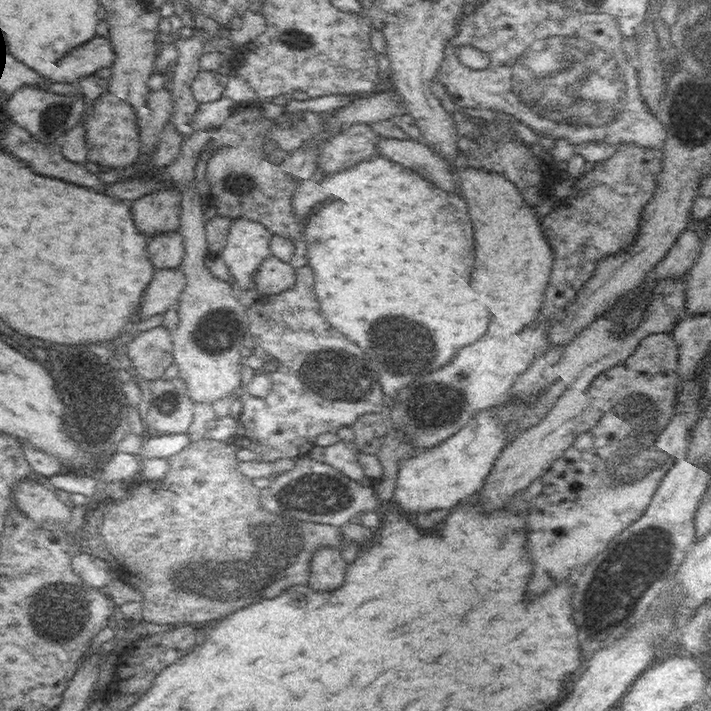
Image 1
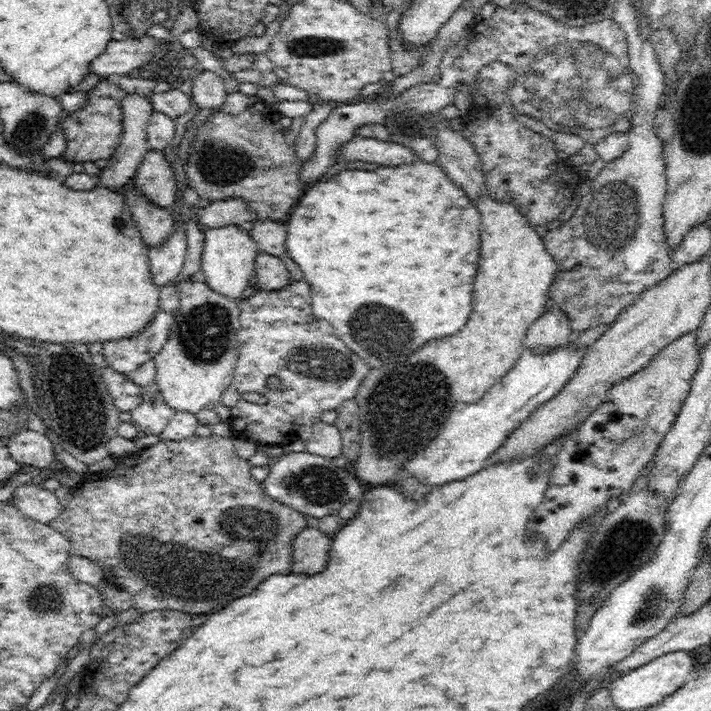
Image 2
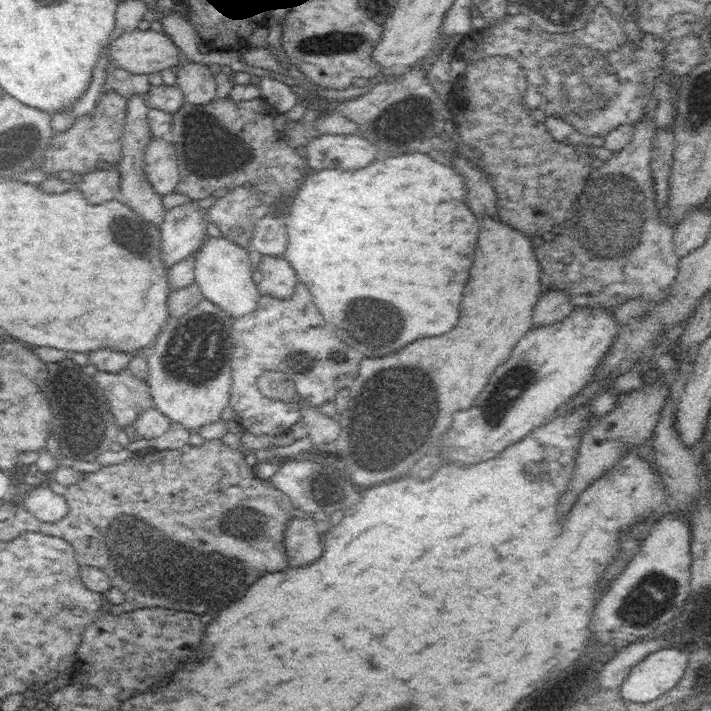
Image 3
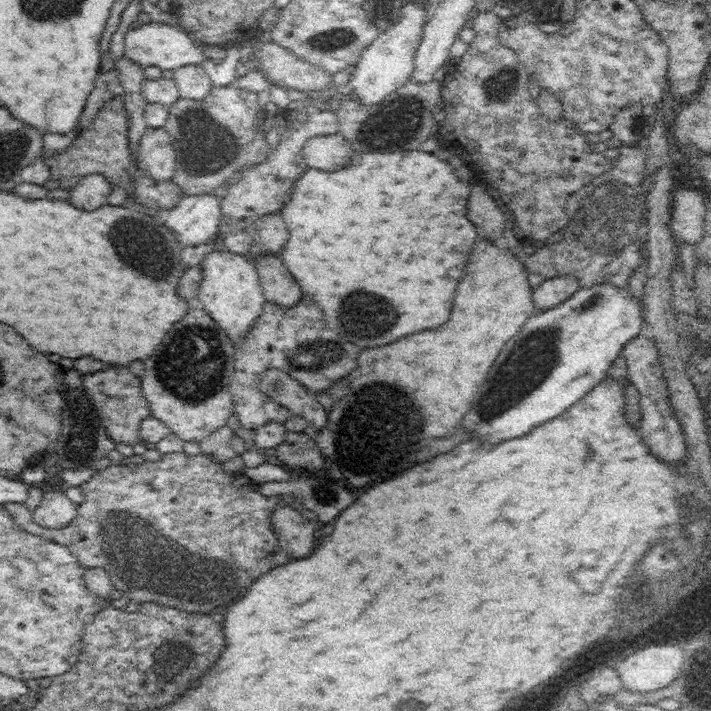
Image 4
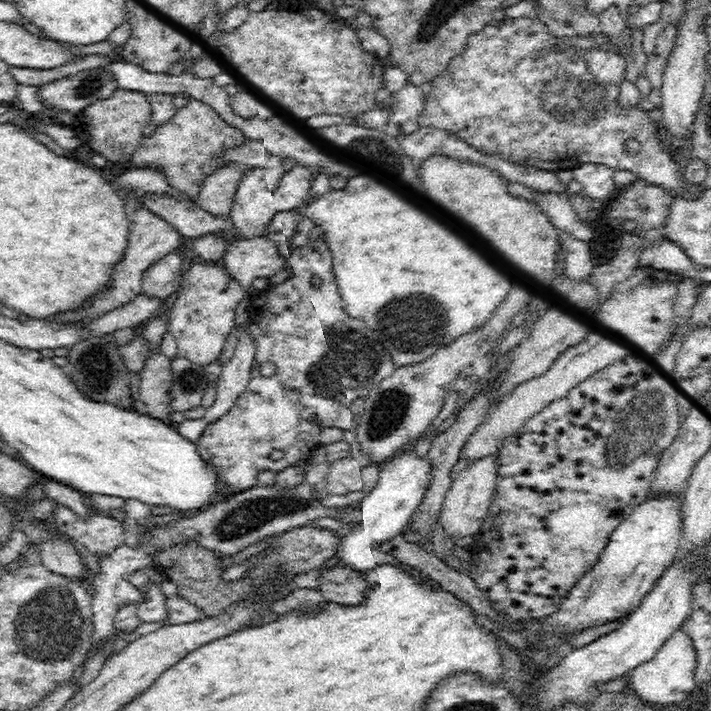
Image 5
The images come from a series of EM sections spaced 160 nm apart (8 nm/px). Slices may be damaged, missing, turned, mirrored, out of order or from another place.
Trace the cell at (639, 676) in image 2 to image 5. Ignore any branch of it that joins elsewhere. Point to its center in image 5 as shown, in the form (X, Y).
(665, 681)

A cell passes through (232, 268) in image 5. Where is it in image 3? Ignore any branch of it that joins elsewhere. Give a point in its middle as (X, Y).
(280, 281)

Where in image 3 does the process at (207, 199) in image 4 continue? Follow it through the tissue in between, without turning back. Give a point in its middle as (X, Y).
(184, 229)

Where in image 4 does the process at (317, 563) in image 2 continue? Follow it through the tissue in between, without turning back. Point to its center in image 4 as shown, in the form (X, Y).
(298, 537)

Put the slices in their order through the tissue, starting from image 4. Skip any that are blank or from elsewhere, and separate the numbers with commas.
4, 3, 2, 1, 5

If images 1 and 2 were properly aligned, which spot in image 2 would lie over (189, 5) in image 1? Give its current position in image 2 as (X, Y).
(201, 12)

